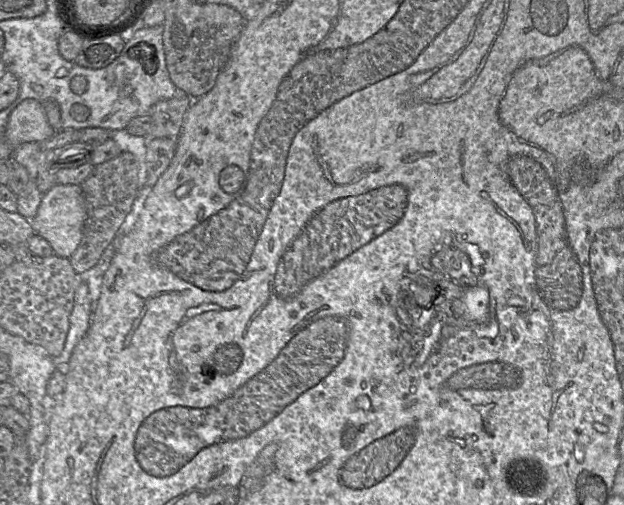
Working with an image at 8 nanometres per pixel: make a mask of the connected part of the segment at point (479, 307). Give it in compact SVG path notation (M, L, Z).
M482 285L461 287L460 300L455 300L453 308L460 308L459 321L475 322L486 320L489 315L489 294Z

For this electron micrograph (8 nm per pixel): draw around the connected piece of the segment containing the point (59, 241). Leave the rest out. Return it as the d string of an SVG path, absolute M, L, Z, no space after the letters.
M57 183L43 193L36 216L29 220L34 232L49 242L57 256L70 258L81 241L86 220L81 185Z

